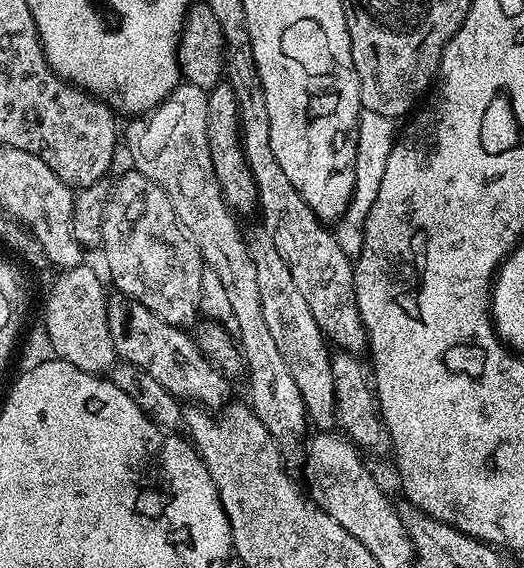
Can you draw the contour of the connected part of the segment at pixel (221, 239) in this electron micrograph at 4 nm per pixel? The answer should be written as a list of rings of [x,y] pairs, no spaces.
[[[188,82],[178,83],[177,89],[148,114],[138,115],[123,128],[123,144],[129,147],[132,167],[141,172],[155,186],[167,194],[179,222],[197,243],[201,259],[223,284],[224,293],[231,302],[234,314],[232,323],[239,337],[239,347],[244,363],[249,368],[249,397],[247,403],[254,414],[267,426],[277,439],[286,465],[300,465],[303,460],[303,444],[297,441],[297,432],[307,425],[305,403],[267,330],[263,319],[263,302],[259,298],[259,282],[253,259],[249,256],[246,237],[237,229],[238,217],[225,203],[215,167],[212,165],[211,149],[207,140],[208,91]]]

